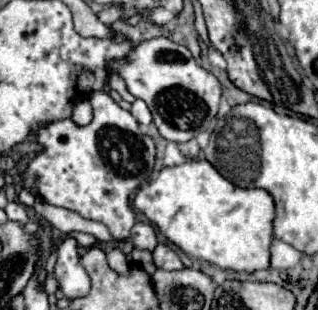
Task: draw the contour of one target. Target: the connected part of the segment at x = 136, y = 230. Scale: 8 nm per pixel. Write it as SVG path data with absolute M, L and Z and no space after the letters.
M137 222L131 228L131 242L137 250L155 250L157 246L157 234L147 222Z

